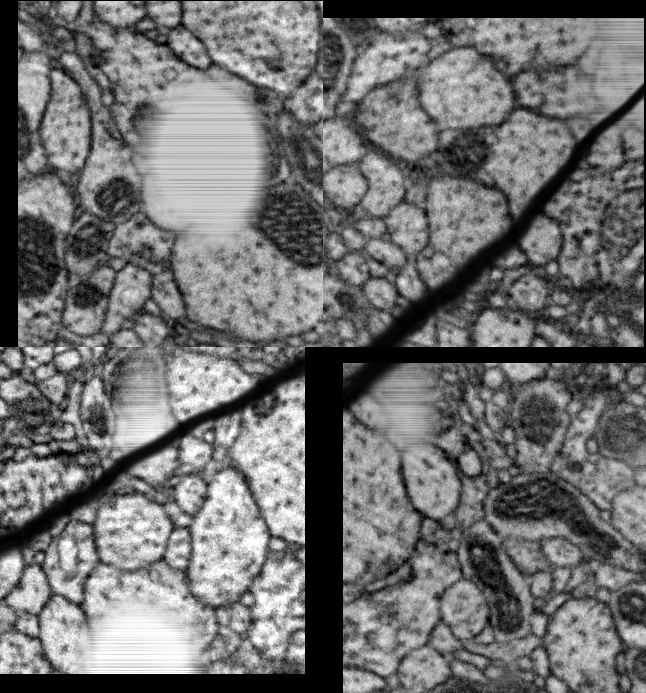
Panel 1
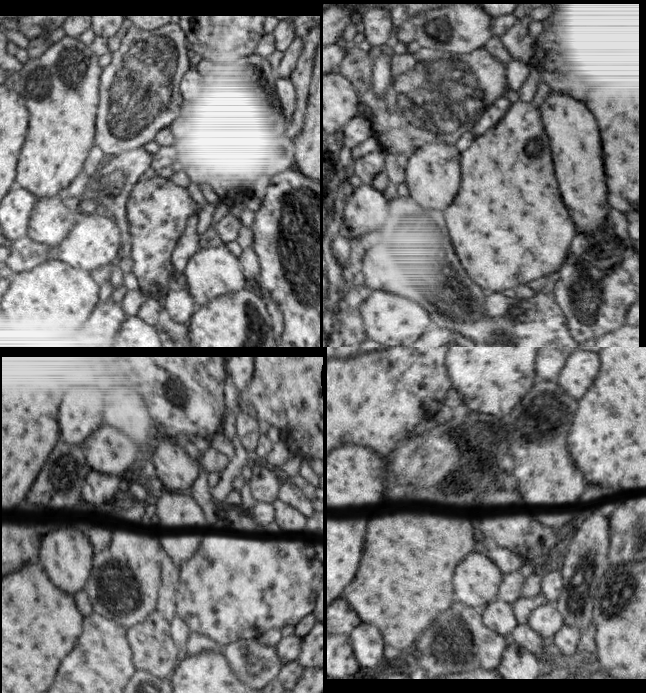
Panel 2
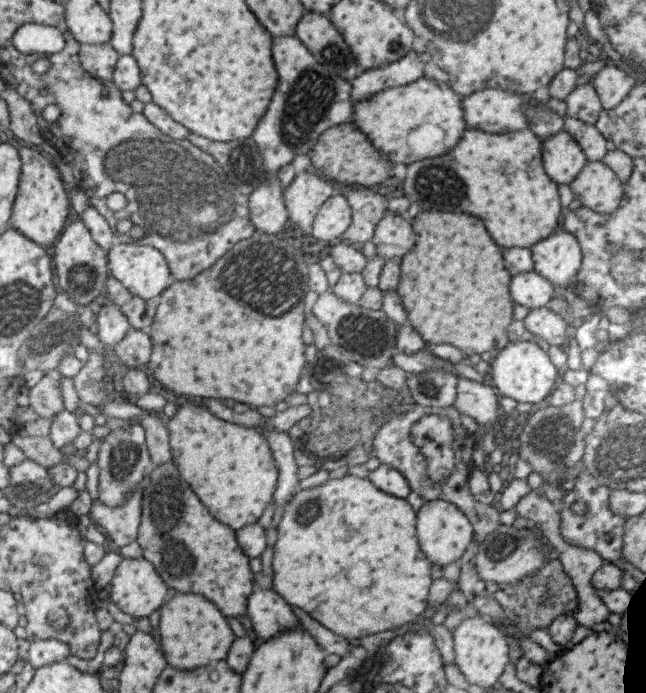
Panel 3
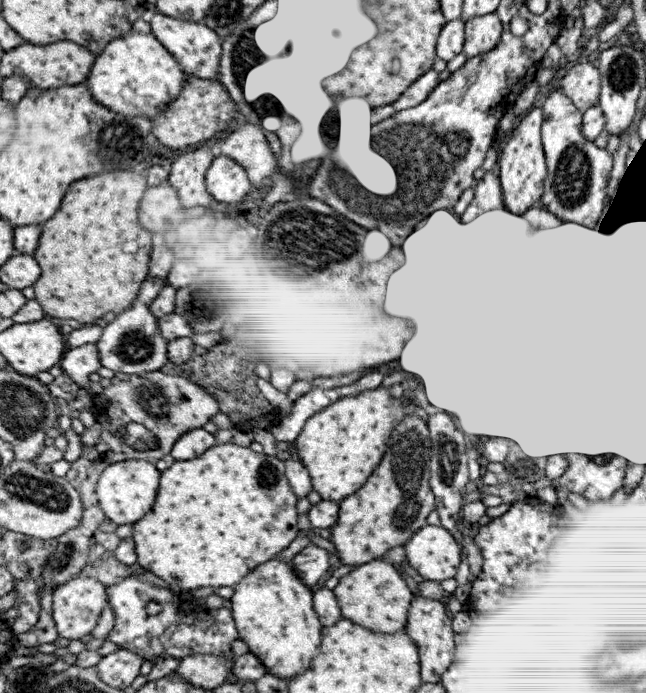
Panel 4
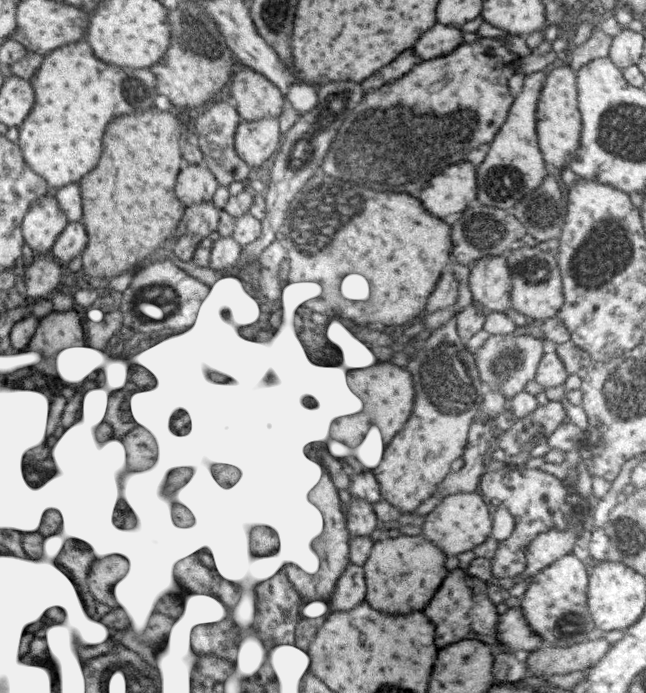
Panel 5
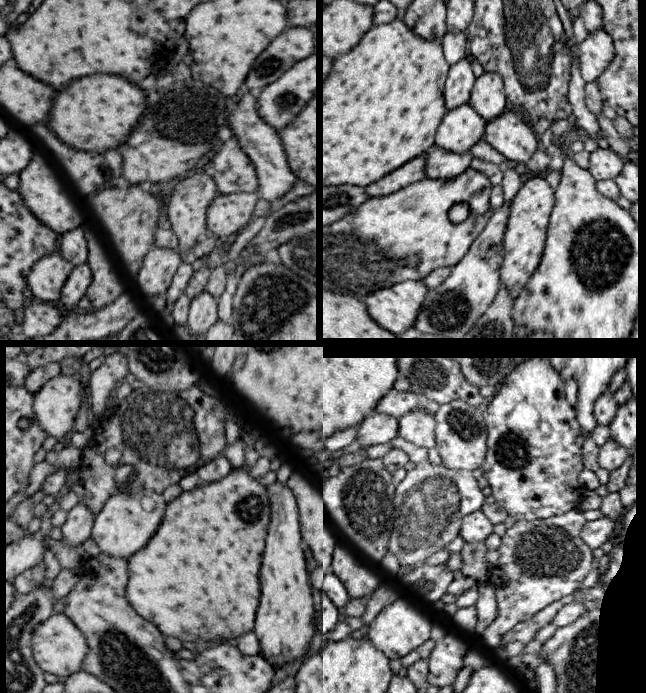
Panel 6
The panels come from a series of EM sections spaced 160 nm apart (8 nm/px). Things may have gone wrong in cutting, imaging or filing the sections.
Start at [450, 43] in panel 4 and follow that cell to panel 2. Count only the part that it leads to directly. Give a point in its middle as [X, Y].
[108, 451]

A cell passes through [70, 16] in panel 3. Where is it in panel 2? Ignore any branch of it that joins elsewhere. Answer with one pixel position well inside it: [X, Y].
[125, 409]

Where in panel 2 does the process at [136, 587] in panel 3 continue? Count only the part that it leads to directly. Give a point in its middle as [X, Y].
[93, 243]

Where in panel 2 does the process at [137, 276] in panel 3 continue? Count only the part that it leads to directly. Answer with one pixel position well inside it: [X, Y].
[67, 560]

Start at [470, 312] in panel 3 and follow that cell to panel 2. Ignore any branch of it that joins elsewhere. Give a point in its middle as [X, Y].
[418, 533]

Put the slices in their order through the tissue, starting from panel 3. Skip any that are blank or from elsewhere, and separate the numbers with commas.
3, 4, 1, 5, 6, 2

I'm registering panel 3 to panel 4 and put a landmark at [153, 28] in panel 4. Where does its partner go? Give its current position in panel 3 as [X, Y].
[416, 70]

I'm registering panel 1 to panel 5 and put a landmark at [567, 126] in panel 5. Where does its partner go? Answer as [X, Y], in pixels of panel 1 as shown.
[61, 131]

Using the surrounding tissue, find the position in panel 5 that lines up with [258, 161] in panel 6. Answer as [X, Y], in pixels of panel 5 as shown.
[267, 74]

